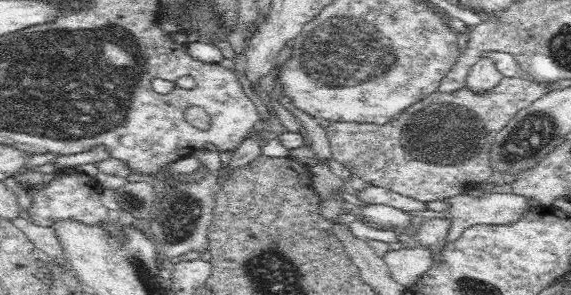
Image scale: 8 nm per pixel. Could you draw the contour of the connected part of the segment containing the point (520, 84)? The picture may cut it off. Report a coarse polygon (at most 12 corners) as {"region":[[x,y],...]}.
{"region":[[505,76],[485,93],[435,90],[429,103],[479,115],[492,139],[520,109],[551,91]]}

